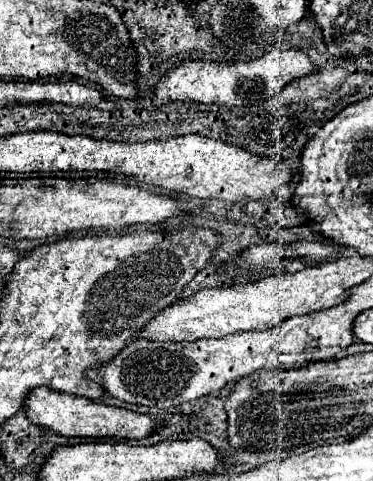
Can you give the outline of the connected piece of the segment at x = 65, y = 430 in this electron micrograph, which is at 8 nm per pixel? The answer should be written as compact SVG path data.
M34 388L28 394L26 400L26 414L34 424L40 424L44 428L54 430L60 436L66 438L122 438L122 440L142 440L154 432L154 428L160 424L156 418L150 418L148 414L138 414L126 408L106 406L88 398L52 392L46 388Z

